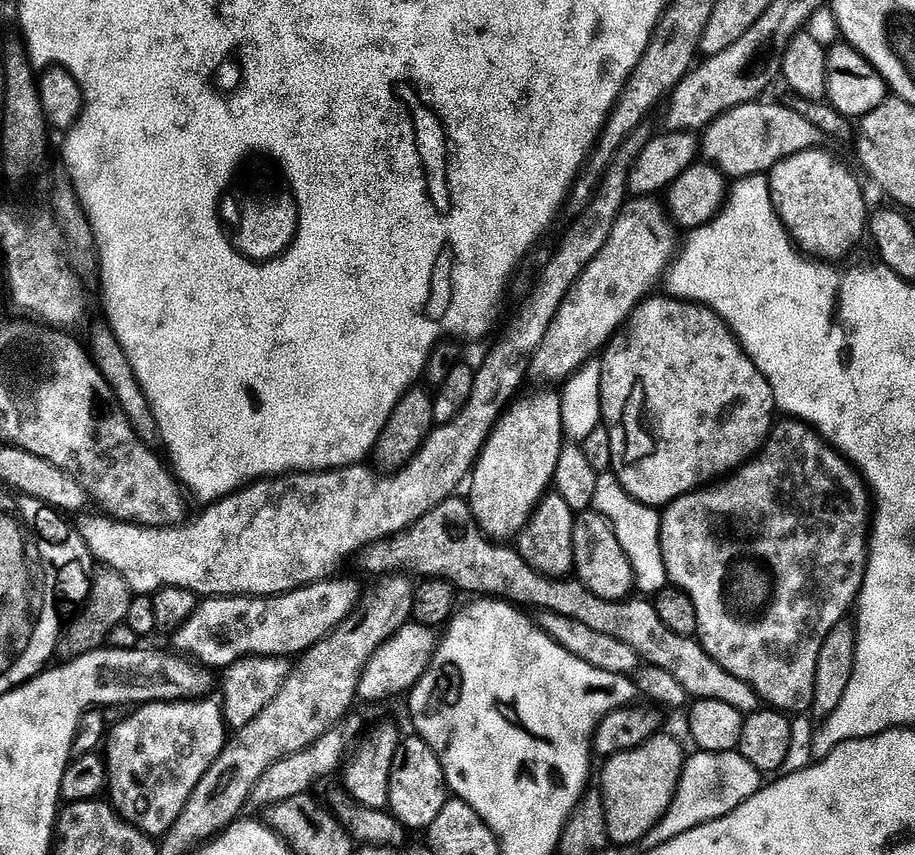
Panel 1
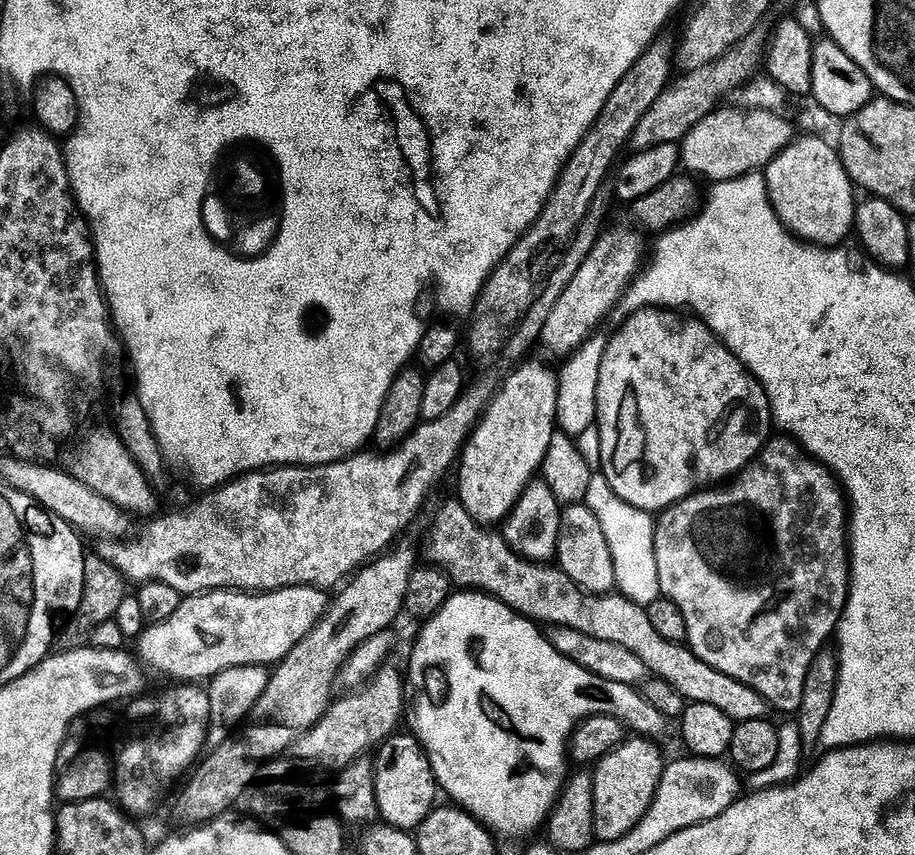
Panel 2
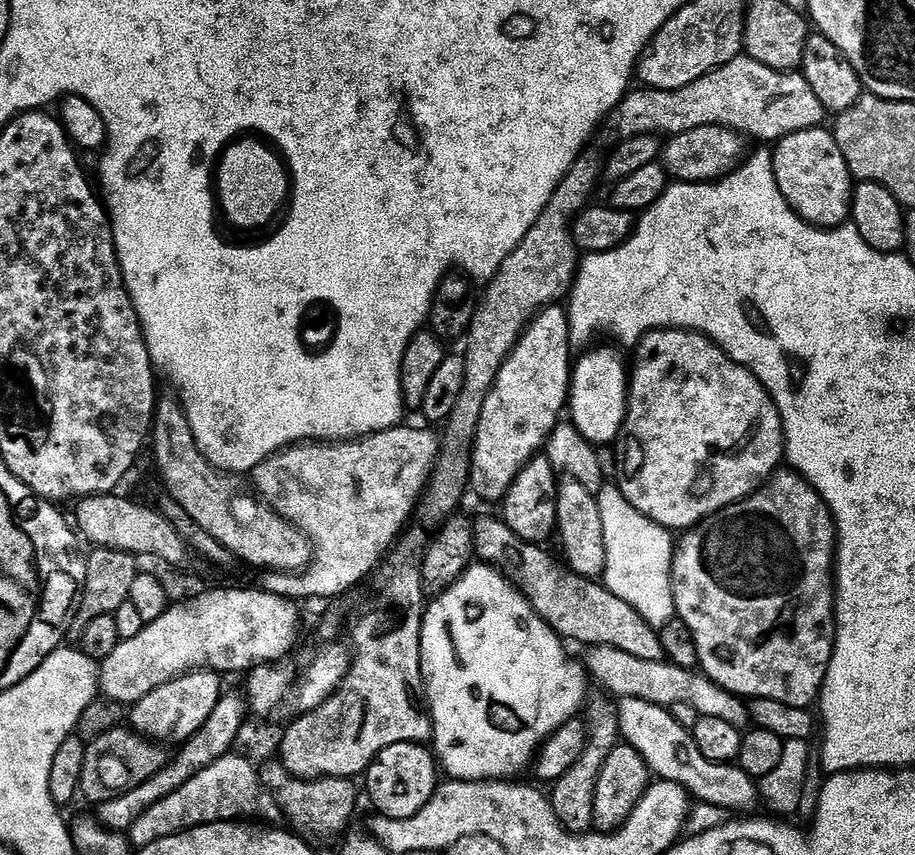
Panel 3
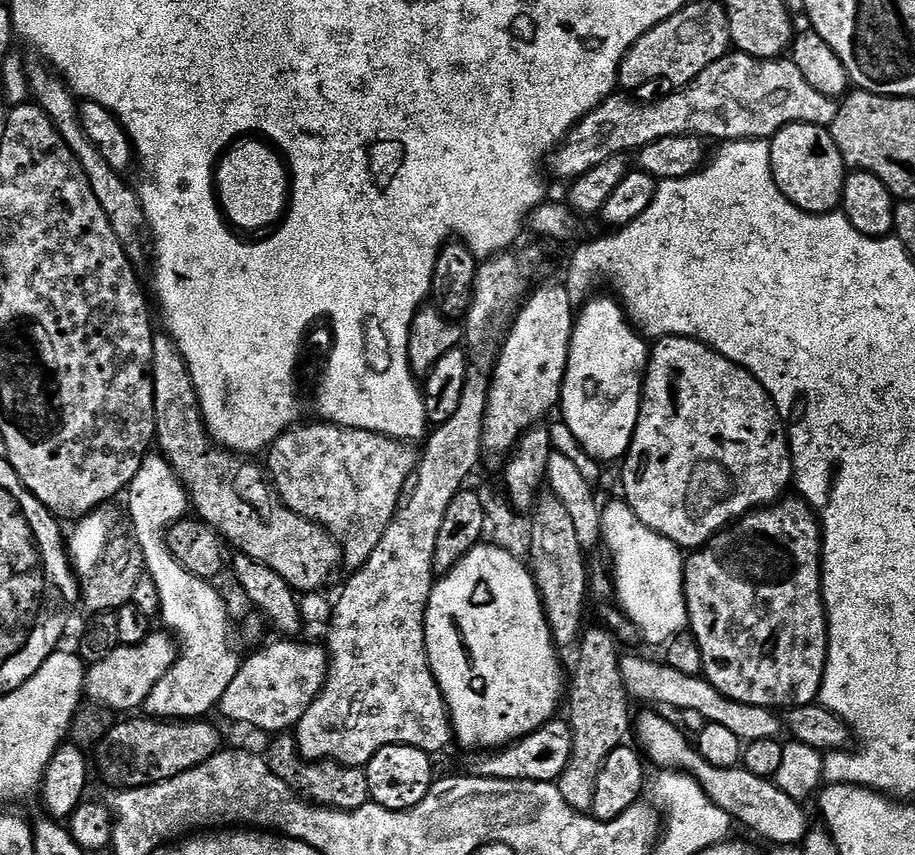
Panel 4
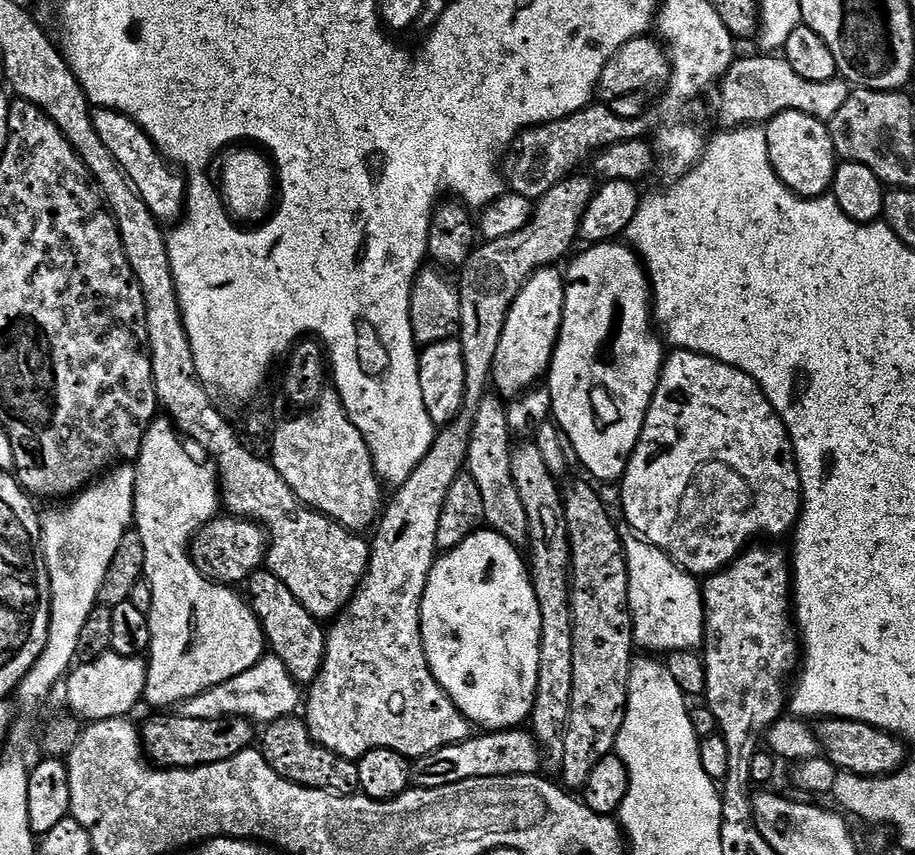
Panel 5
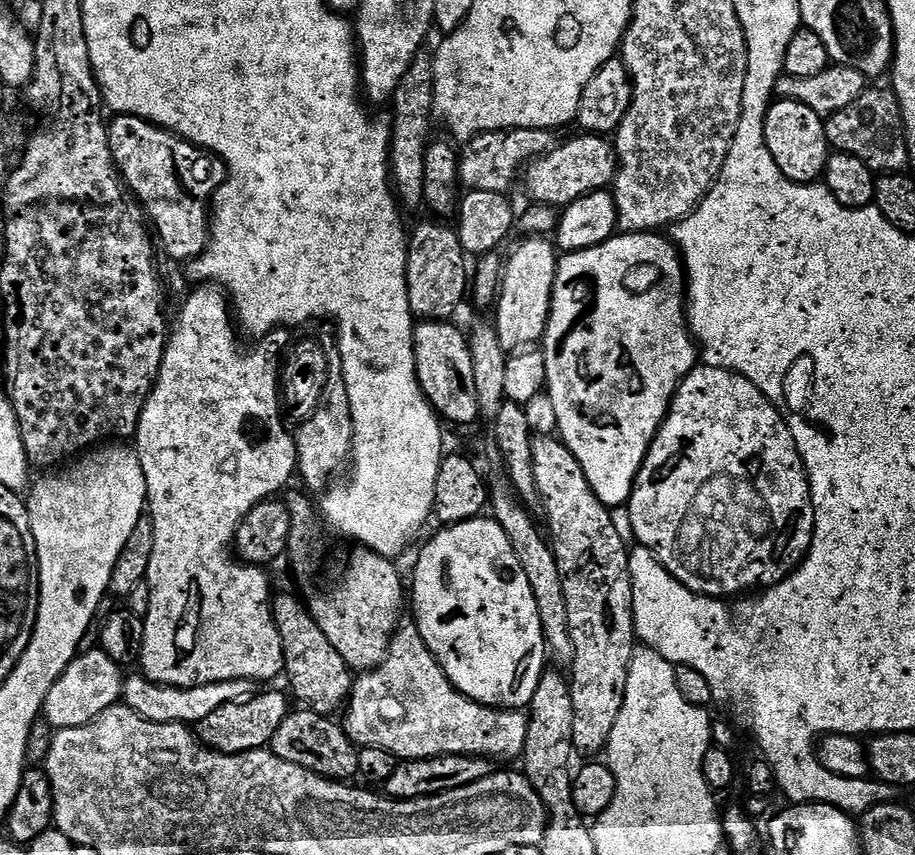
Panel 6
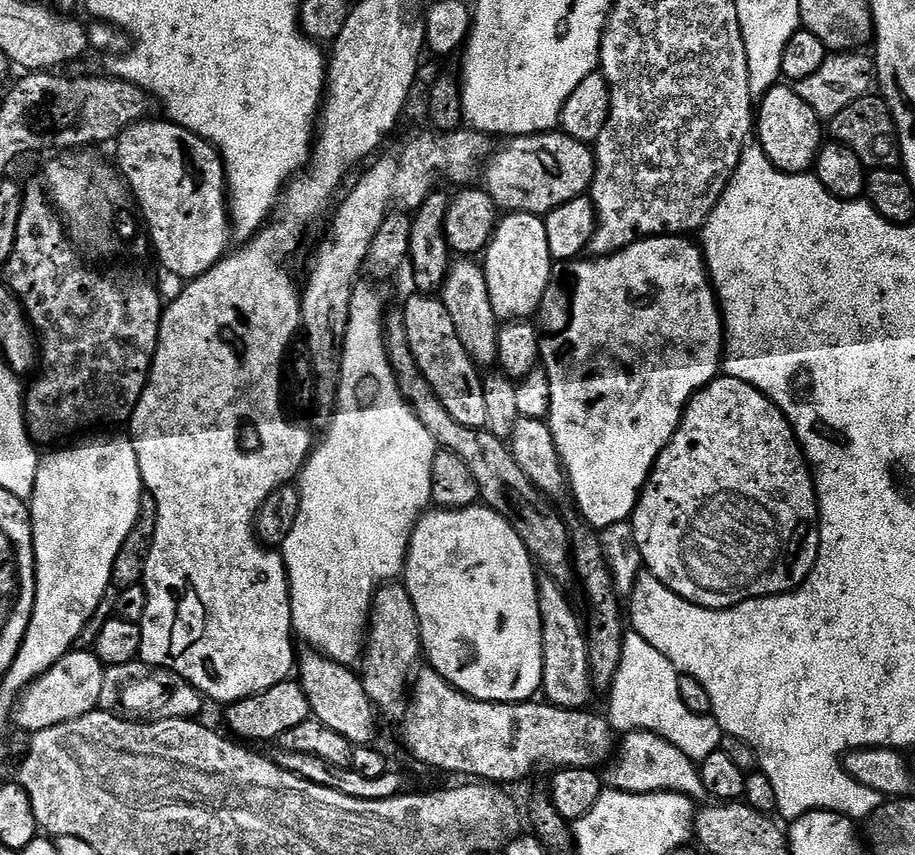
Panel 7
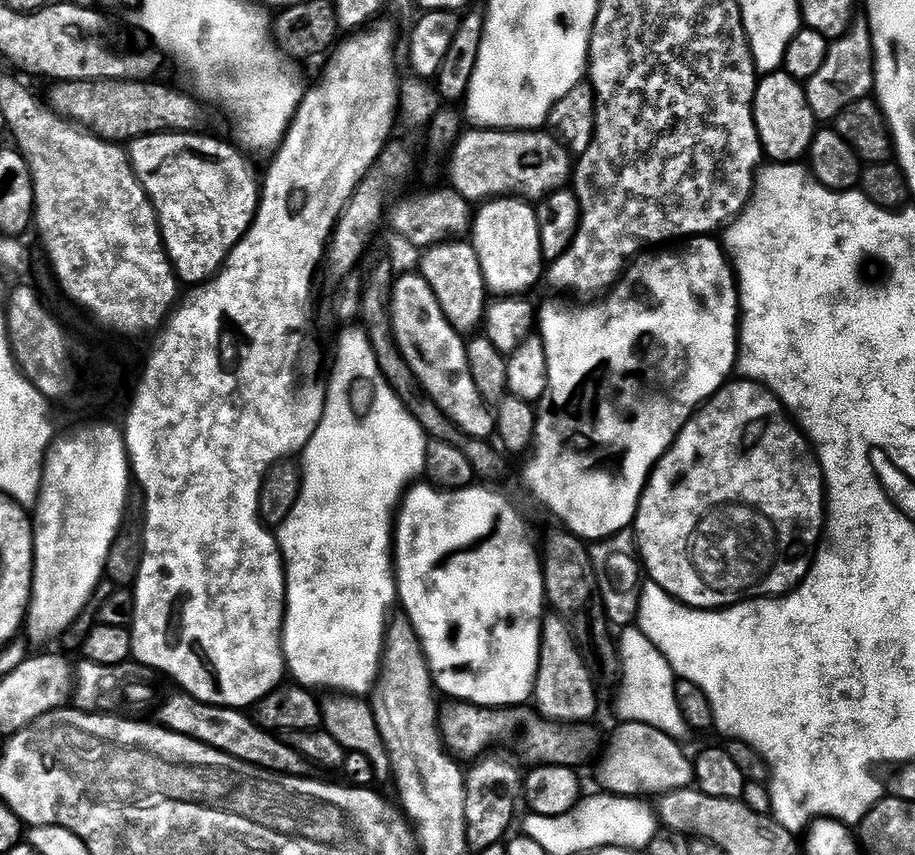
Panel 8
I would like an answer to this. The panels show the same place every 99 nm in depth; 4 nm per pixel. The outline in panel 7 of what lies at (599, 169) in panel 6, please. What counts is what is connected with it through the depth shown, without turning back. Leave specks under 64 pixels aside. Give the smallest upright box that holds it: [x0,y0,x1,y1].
[482,130,596,218]

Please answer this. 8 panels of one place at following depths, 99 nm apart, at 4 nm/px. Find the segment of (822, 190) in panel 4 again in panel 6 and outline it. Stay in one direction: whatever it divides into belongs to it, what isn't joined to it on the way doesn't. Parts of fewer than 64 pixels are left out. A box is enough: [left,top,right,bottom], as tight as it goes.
[764,99,830,184]

